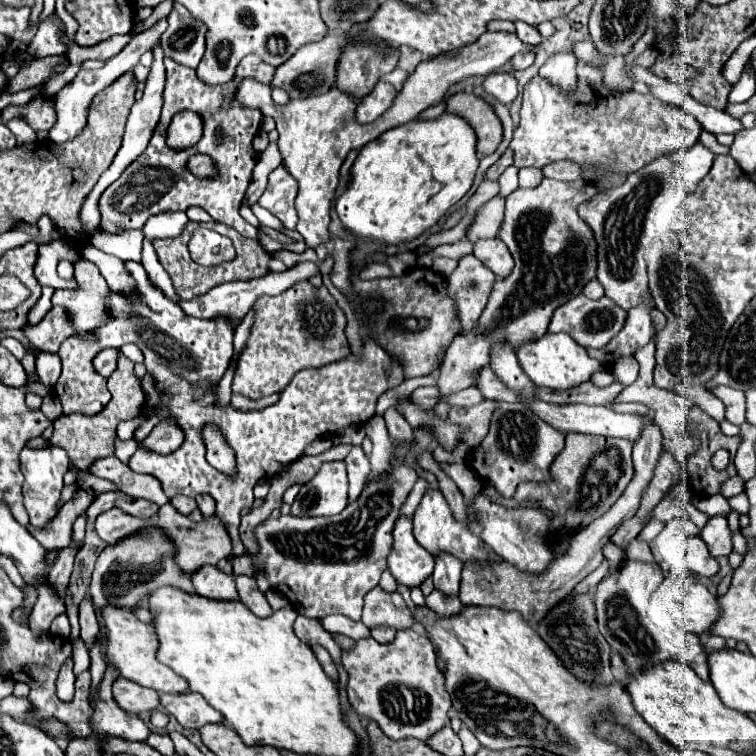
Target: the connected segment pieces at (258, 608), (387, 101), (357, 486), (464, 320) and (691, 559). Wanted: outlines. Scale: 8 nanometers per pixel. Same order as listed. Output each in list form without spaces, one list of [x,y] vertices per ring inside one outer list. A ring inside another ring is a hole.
[[[236,576],[234,580],[236,580],[238,592],[240,592],[242,604],[246,604],[260,618],[272,616],[274,610],[270,608],[268,600],[266,600],[266,594],[260,592],[260,588],[258,588],[258,584],[256,584],[254,578],[250,578],[250,576]]]
[[[378,82],[374,86],[374,90],[358,104],[358,108],[356,108],[356,120],[360,124],[374,122],[378,116],[382,116],[392,106],[394,98],[396,98],[394,86],[386,84],[386,82]]]
[[[352,446],[352,450],[346,456],[346,466],[348,466],[348,480],[350,480],[350,494],[348,494],[348,502],[354,502],[364,486],[364,480],[370,472],[370,462],[366,458],[366,454],[362,452],[360,446]]]
[[[464,256],[458,268],[448,276],[450,294],[456,298],[462,330],[470,330],[478,322],[496,276],[474,256]]]
[[[694,536],[694,538],[688,538],[688,552],[686,552],[686,560],[688,560],[688,568],[690,572],[698,574],[698,576],[714,576],[720,566],[718,566],[718,560],[710,556],[706,544],[702,542],[700,536]]]

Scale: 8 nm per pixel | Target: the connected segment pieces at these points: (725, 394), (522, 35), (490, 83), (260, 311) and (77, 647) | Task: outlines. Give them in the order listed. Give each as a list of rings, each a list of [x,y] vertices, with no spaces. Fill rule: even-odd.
[[[714,388],[714,396],[720,398],[726,406],[726,420],[730,420],[736,426],[742,426],[746,422],[746,398],[744,392],[738,392],[734,388]]]
[[[514,22],[518,37],[527,45],[539,46],[542,37],[538,30],[524,22]]]
[[[494,72],[484,80],[484,88],[490,96],[494,96],[502,104],[512,104],[518,96],[518,82],[514,74]]]
[[[302,280],[278,296],[260,296],[254,304],[254,316],[232,384],[232,392],[242,396],[262,398],[282,392],[296,372],[336,362],[350,352],[344,334],[346,316],[326,286],[314,288],[308,280]]]
[[[80,638],[73,642],[73,659],[74,659],[73,672],[75,676],[78,676],[78,674],[89,669],[90,667],[89,651]]]

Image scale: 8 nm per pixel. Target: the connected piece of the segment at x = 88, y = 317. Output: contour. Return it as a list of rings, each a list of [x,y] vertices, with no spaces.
[[[78,260],[74,264],[74,278],[78,280],[78,290],[56,290],[52,304],[70,308],[70,318],[78,330],[94,330],[102,326],[108,318],[108,284],[102,278],[96,264],[88,260]]]

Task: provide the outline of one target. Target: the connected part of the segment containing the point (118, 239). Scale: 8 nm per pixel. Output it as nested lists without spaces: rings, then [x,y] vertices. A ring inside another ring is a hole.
[[[102,230],[94,232],[94,246],[100,246],[102,252],[114,254],[120,260],[140,262],[142,240],[144,240],[142,230],[126,230],[118,234],[108,234],[108,232],[104,234]]]

